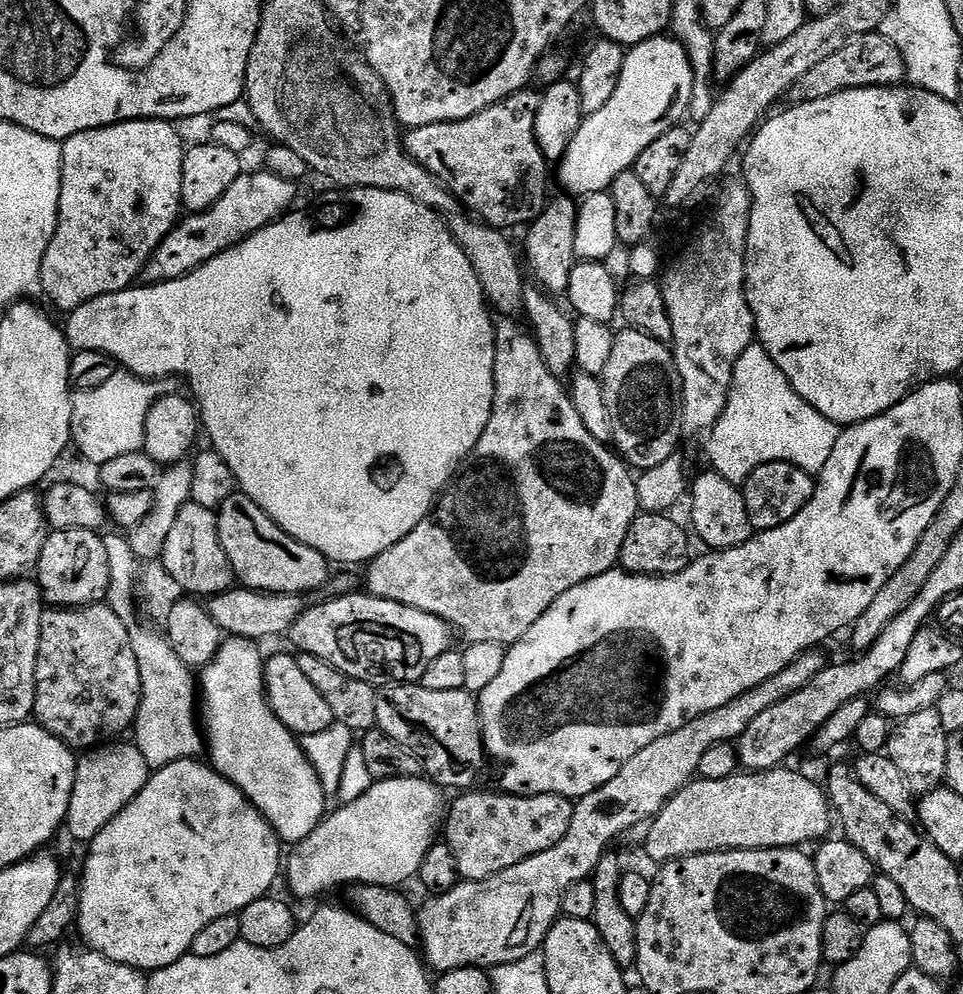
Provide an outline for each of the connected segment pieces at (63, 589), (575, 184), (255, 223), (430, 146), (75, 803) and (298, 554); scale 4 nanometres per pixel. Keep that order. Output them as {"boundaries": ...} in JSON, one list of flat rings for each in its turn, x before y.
{"boundaries":[[[90,530,49,531,46,546,42,546,40,560,36,563,34,579,44,595,45,605,54,608,85,608,91,604,103,604,110,590,110,562,106,559,104,536]],[[663,35,641,44,631,45,624,58,622,78,610,97,610,102,606,102,602,110,585,116,578,126,578,134,574,134,574,142,566,146,566,154,558,161,560,184,564,187,561,189,573,198,609,191,614,178,629,171,642,154,642,150,646,150,646,146,654,142,654,138,662,138,662,134,677,127,685,119,690,106,691,80,692,72,687,52,676,39]],[[266,170,245,171,207,212,185,215,177,223,172,233,154,250,143,270,143,279,150,284,160,284,164,280,177,280,195,268,201,268,218,254,238,246,285,215,295,205,292,203,296,200,296,190,296,184,286,182,286,178,278,178]],[[521,90,505,100,499,100,494,106,482,110,465,120,451,120,441,124,431,124,421,128,409,128,403,133,404,149,414,162,418,162,454,198,464,205,475,219,488,224,492,228,509,230,532,223,538,214,542,214,544,205,549,199,548,168,542,150,538,150,538,142,534,138,534,118,538,114,541,93,533,90]],[[114,742,87,751,77,761,74,790,68,807,66,830,71,836,89,843,106,823,112,821,132,801,148,781,150,769,133,743]],[[237,490,216,512,218,538,226,558,230,558,233,577,255,592,277,592,304,596,325,587,330,579,330,562,318,550,290,538,250,497]]]}

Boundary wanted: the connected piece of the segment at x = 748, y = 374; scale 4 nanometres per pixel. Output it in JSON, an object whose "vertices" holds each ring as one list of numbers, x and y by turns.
{"vertices":[[758,342,747,348,738,358,732,375,732,385,728,388,728,401,718,418,718,422,707,433,708,460,711,471,722,474,726,482,743,486,751,472,766,463,790,463,813,474,819,474,826,462,830,462,830,454,834,454,834,446,838,442,842,428,830,418,818,414,810,402,806,402,790,386,786,374,778,370,778,366,766,354,766,350]]}

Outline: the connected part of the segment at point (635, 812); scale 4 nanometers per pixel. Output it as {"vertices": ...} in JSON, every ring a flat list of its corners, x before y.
{"vertices":[[820,650,803,652,793,664,786,666,786,670,774,674,774,678,766,678,766,682,734,698,734,702,710,714,702,714,702,718,694,718,694,722,682,726,682,730,665,734,658,742,650,742,650,746,638,750,606,786,575,801,566,838,550,846,550,850,542,850,542,854,534,854,534,858,526,858,526,862,518,862,518,866,510,866,510,870,502,870,497,876,464,880,449,892,428,898,418,908,423,963,436,974,459,968,491,970,497,964,518,962,518,958,526,958,537,951,552,925,561,919,560,907,566,890,570,890,574,882,591,877,600,859,611,849,608,847,623,832,655,820,666,802,692,783,698,762,710,746,739,740,746,726,750,726,762,710,770,710,770,706,782,702,782,698,790,698,790,694,802,690,802,686,825,666,826,659]]}

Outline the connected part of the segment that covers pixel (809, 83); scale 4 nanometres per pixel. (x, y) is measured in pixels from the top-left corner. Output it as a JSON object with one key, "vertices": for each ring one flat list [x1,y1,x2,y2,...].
{"vertices":[[880,31,870,34,858,34,842,50,830,54,818,66,813,66,807,74,802,74,787,92,787,99,792,104,818,102,818,98,830,98,830,94,838,94,842,90,858,90,878,86,879,88,894,88,903,85,906,80,906,69,902,54,898,54,898,46,890,42]]}

